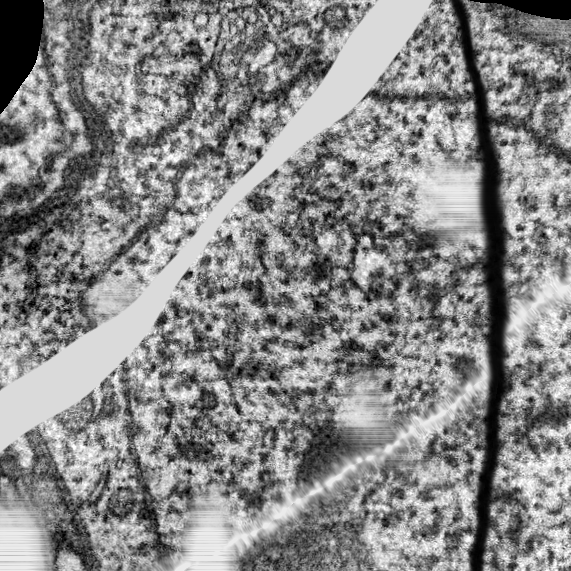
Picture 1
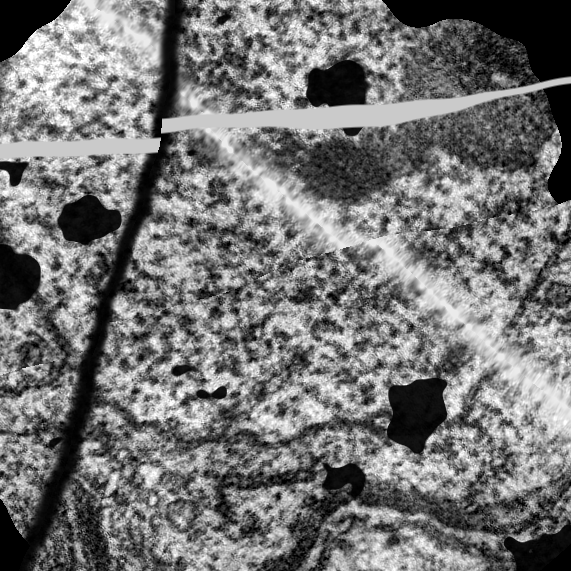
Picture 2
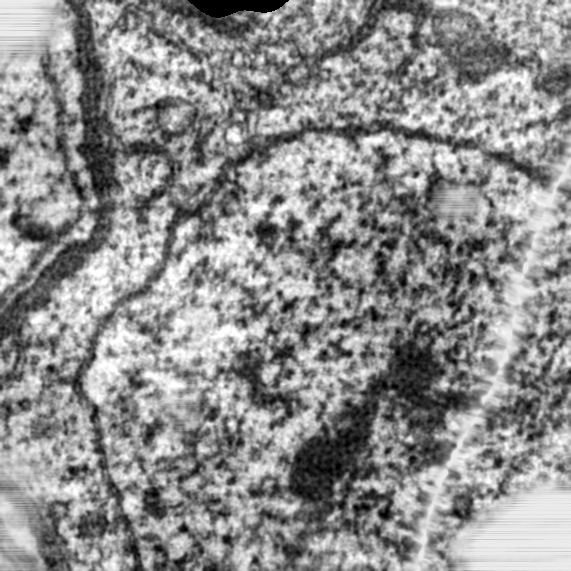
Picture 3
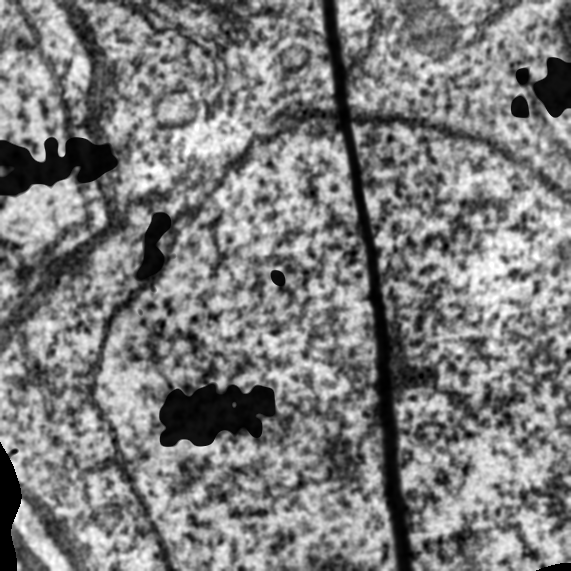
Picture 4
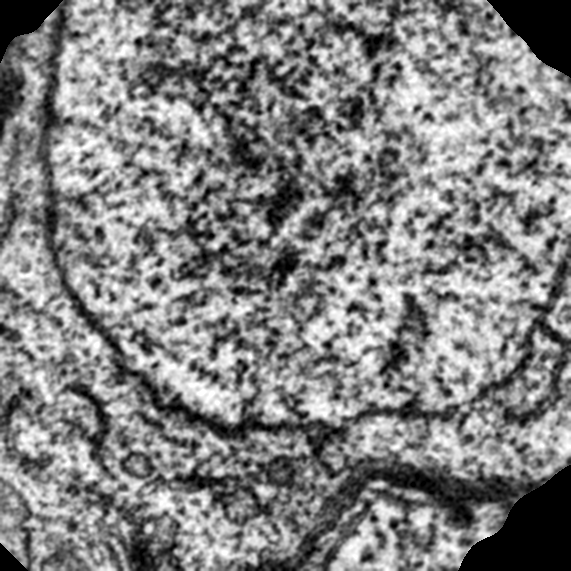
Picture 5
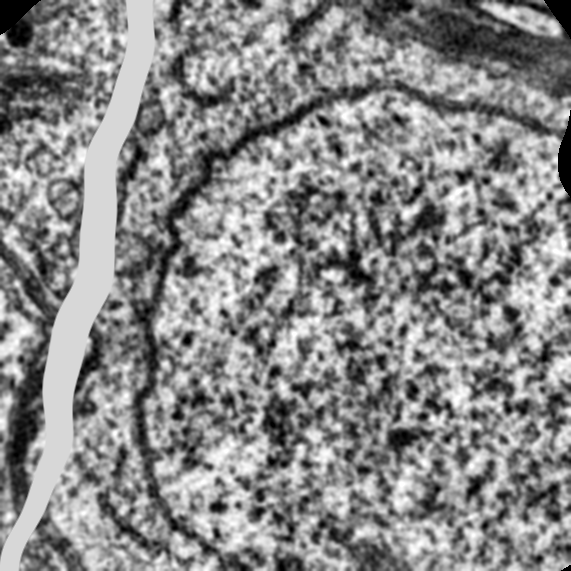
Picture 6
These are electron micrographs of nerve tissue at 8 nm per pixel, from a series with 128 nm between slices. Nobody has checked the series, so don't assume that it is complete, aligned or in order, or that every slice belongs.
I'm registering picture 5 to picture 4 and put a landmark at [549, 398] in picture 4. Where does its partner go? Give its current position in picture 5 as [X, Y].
[194, 26]

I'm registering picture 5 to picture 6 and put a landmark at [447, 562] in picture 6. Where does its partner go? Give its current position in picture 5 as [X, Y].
[505, 78]

